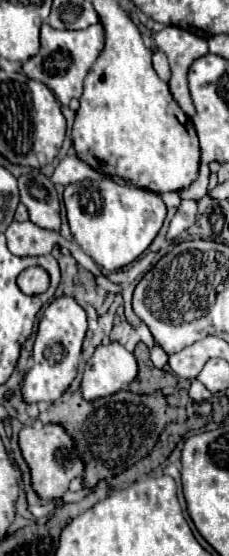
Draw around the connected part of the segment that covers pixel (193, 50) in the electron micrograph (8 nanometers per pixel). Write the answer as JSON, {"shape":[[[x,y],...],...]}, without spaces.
{"shape":[[[167,26],[165,30],[157,32],[155,46],[167,54],[171,72],[173,72],[173,76],[169,80],[169,90],[171,90],[173,98],[177,100],[177,104],[181,106],[181,110],[191,118],[195,114],[195,108],[193,108],[189,88],[187,88],[187,72],[189,72],[189,66],[197,58],[201,58],[209,52],[207,40],[197,34],[191,34],[189,30],[183,30],[177,26]]]}

